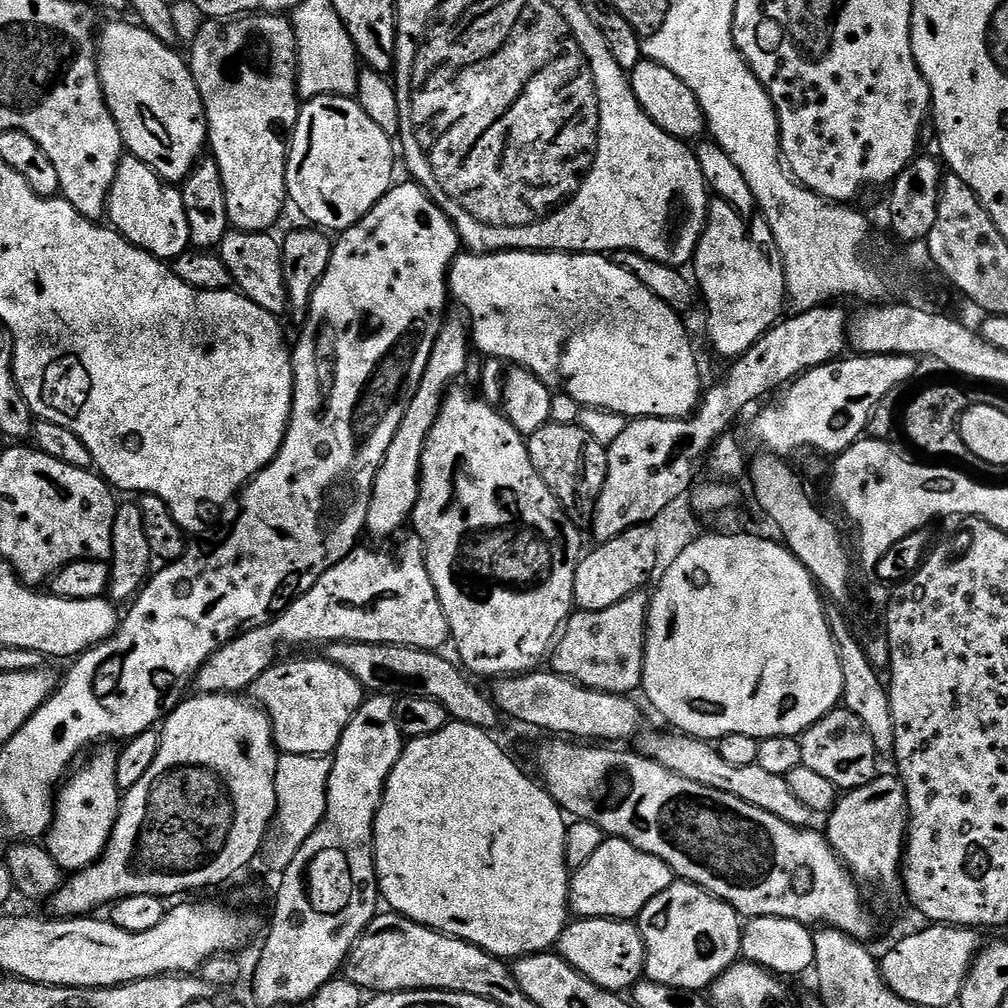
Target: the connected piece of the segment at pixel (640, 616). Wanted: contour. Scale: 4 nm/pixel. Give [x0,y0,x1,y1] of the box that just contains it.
[550,590,649,694]

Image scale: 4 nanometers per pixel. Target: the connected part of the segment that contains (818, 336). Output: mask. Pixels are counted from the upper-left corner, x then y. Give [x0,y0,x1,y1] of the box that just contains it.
[590,306,850,541]

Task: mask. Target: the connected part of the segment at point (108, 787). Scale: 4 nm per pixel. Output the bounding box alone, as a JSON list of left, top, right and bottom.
[46,742,122,874]

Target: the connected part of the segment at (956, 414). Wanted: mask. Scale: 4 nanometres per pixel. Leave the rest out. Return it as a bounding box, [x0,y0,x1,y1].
[902,384,986,473]

